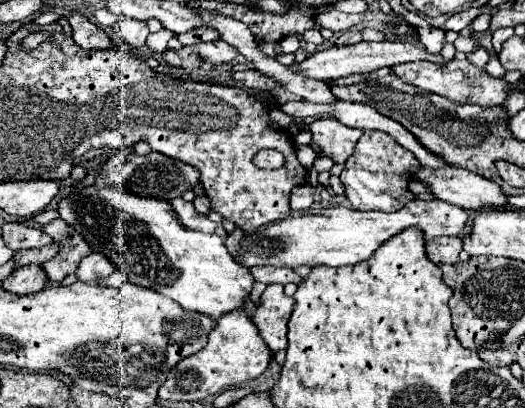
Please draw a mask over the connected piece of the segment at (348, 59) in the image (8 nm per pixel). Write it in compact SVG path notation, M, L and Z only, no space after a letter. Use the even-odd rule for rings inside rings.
M384 40L384 42L358 42L354 46L332 46L326 48L324 52L314 52L310 54L306 60L302 62L294 62L292 70L300 70L302 74L308 74L308 78L316 78L316 80L332 80L332 78L344 78L350 76L354 72L370 72L382 66L396 66L402 62L414 62L414 60L430 60L430 62L438 62L444 64L444 60L438 56L428 54L424 48L412 44L412 42L398 42L398 40Z

